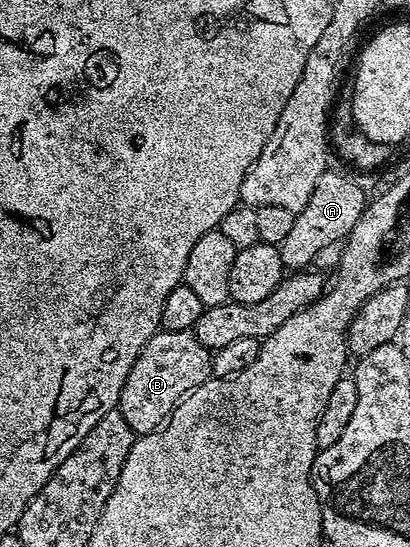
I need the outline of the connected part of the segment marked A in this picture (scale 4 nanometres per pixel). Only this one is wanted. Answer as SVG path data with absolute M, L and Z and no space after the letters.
M335 168L324 170L314 192L310 192L310 200L306 200L306 208L296 211L296 219L286 240L279 244L285 271L295 272L311 267L314 256L318 256L318 252L324 246L344 242L354 224L358 224L358 220L364 215L366 191L355 177L351 178L353 177L351 173L340 170Z

